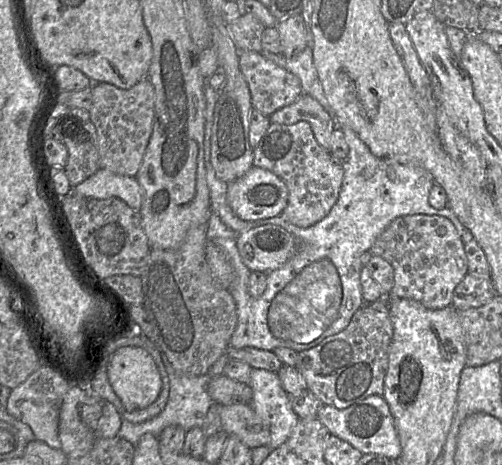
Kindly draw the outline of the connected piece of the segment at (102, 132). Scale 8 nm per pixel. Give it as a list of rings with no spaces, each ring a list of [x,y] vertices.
[[[148,77],[140,80],[130,89],[120,89],[109,83],[92,83],[92,106],[89,113],[97,132],[100,169],[135,177],[152,134],[154,87]]]

